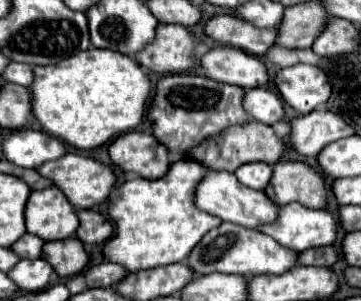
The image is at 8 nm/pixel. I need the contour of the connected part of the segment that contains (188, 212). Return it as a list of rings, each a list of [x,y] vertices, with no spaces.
[[[177,159],[161,179],[131,179],[119,185],[119,197],[109,201],[109,217],[115,225],[115,235],[103,245],[103,257],[111,263],[123,265],[129,273],[153,269],[185,261],[191,249],[221,219],[199,211],[193,203],[195,187],[207,169],[193,159]]]

